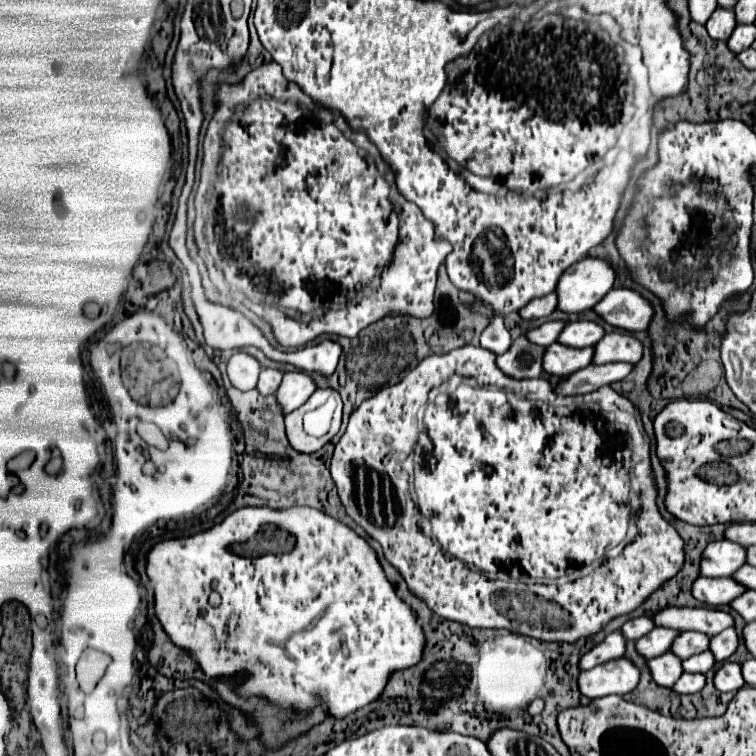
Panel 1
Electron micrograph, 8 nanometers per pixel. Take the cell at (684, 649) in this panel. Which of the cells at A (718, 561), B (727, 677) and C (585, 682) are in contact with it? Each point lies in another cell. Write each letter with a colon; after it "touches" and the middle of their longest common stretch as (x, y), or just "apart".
A: apart
B: apart
C: apart

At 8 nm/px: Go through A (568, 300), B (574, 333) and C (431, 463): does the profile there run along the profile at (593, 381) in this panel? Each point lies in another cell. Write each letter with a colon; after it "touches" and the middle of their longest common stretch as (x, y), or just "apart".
A: apart
B: apart
C: touches (577, 394)

